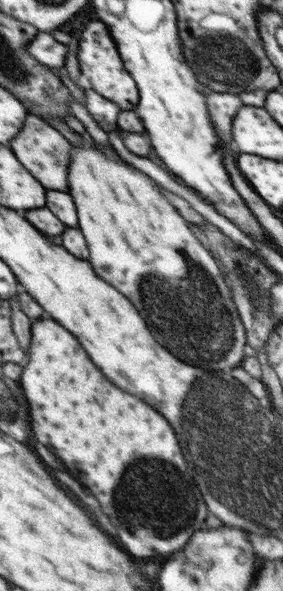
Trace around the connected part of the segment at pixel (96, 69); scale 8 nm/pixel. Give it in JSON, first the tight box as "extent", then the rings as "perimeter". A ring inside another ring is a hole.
{"extent":[78,21,139,111],"perimeter":[[[102,21],[90,22],[83,33],[79,34],[78,46],[80,72],[89,79],[93,90],[103,98],[115,102],[121,111],[134,111],[139,102],[138,87],[133,77],[125,70],[123,59],[108,26]]]}

